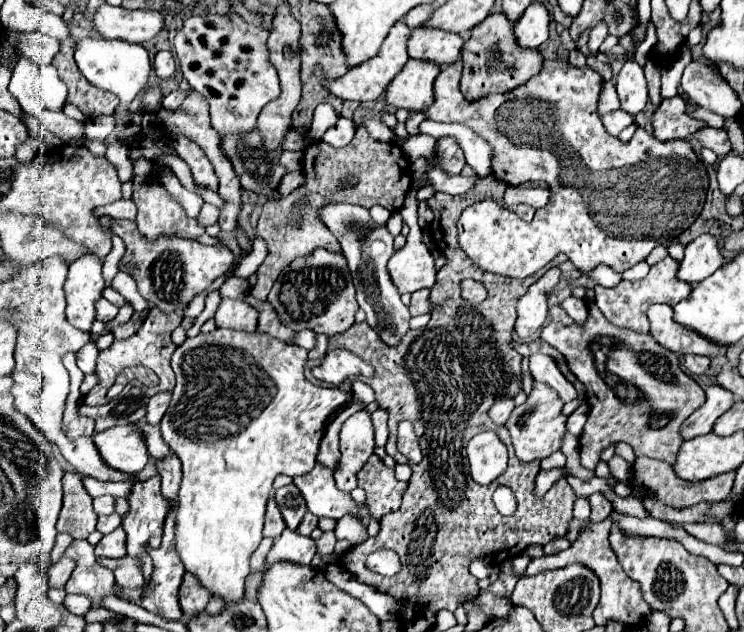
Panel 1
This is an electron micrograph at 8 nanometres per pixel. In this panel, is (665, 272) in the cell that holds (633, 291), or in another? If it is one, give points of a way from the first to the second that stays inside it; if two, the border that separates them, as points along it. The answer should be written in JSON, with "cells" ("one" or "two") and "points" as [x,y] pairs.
{"cells":"one","points":[[651,289]]}

